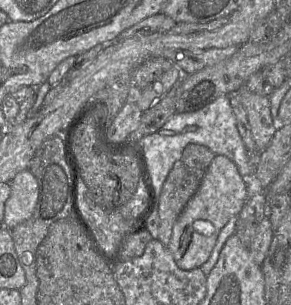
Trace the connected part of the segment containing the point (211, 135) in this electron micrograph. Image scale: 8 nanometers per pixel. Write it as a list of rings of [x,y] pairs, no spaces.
[[[229,95],[219,96],[211,103],[196,111],[186,113],[176,112],[157,132],[145,136],[141,139],[140,143],[149,176],[155,190],[153,211],[147,221],[147,230],[153,239],[158,239],[158,202],[163,183],[173,164],[180,159],[184,148],[188,144],[195,143],[204,145],[216,155],[226,156],[235,163],[239,173],[244,179],[251,174],[250,153],[247,151],[238,131]]]

